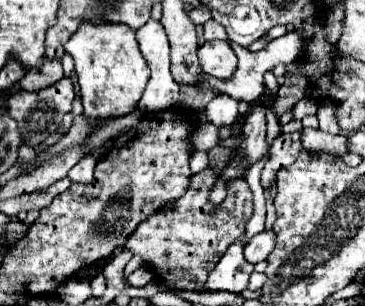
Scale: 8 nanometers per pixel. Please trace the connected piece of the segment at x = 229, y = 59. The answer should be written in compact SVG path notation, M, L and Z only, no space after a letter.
M212 40L200 46L198 58L202 64L202 70L218 80L228 80L236 70L236 54L232 46L224 40Z

